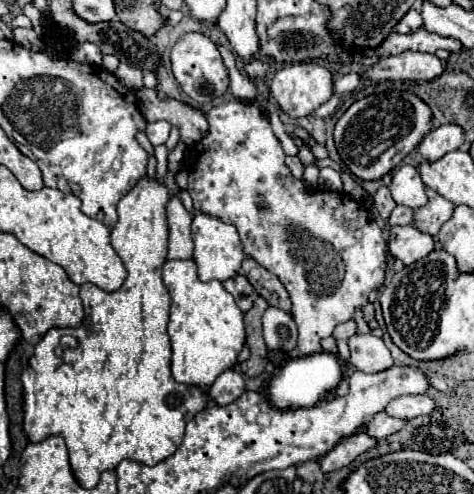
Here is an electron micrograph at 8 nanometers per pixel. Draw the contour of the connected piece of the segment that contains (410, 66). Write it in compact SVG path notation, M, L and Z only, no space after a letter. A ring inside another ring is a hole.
M401 52L397 56L385 56L377 64L373 64L365 78L371 82L405 82L405 80L435 80L441 76L443 64L435 54L427 52Z

